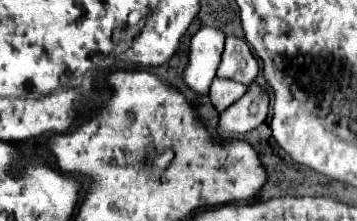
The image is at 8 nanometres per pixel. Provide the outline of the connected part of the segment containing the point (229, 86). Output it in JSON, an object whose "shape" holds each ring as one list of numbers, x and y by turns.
{"shape":[[215,78,209,90,209,98,215,106,217,112,223,112,225,108,229,108,233,102,237,102,243,94,245,94,247,86,237,84,235,80,219,80]]}

